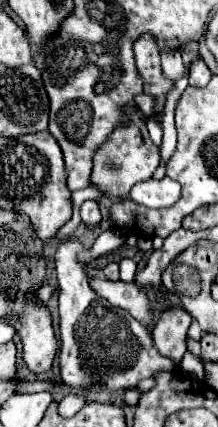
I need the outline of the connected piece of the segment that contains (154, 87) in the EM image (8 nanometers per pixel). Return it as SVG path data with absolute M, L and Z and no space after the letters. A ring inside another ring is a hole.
M144 33L142 37L138 37L134 41L134 59L136 59L138 75L144 83L144 93L154 99L154 115L160 117L164 113L166 97L174 87L174 81L164 77L162 73L156 37L152 37L150 33Z

